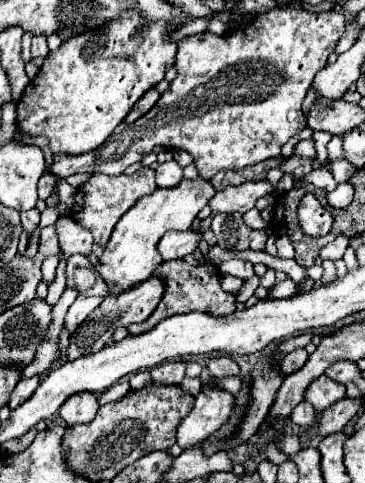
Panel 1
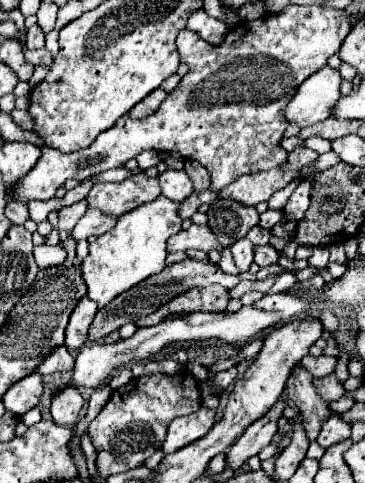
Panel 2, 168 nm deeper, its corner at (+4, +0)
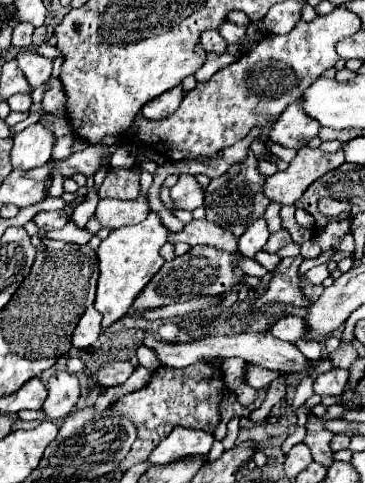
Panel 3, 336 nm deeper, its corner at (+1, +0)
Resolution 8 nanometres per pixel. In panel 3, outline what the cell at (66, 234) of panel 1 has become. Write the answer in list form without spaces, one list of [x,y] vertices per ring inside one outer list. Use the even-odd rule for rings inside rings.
[[[139,165],[134,167],[140,175],[141,192],[138,198],[133,201],[121,201],[121,199],[99,199],[97,205],[97,219],[107,229],[119,229],[125,225],[141,223],[149,215],[147,205],[147,192],[153,183],[153,175],[143,171]]]

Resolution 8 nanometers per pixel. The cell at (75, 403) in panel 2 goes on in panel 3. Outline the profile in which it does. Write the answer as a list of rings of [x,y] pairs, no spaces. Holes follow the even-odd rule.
[[[57,371],[47,383],[47,399],[43,403],[43,411],[47,419],[61,421],[75,411],[75,403],[79,399],[79,381],[77,375],[67,371]]]

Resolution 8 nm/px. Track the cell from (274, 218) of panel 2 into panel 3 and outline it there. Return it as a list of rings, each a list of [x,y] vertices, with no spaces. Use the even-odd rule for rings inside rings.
[[[261,217],[259,221],[255,221],[253,225],[247,227],[247,231],[239,237],[239,253],[243,257],[255,257],[257,251],[261,251],[261,247],[267,243],[269,239],[269,229],[265,219]]]

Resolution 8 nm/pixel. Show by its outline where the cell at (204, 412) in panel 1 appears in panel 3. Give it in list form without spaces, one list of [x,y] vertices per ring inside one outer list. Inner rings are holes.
[[[177,427],[163,439],[157,449],[147,459],[153,465],[167,465],[171,461],[181,461],[187,457],[203,457],[207,459],[213,445],[213,435],[201,429],[185,429]]]

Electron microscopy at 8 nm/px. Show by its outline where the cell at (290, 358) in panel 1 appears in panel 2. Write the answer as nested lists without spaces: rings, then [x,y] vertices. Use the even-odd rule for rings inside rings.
[[[296,365],[296,369],[292,369],[290,377],[288,377],[288,397],[298,405],[300,415],[304,417],[304,425],[306,425],[306,433],[308,439],[314,441],[322,421],[328,417],[328,403],[322,401],[322,397],[316,393],[314,385],[312,385],[312,375],[302,367]]]

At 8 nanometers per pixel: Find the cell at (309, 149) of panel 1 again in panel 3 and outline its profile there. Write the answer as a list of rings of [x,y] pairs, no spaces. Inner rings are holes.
[[[303,147],[297,151],[295,159],[285,171],[277,171],[275,175],[267,177],[263,193],[271,201],[293,205],[315,179],[323,177],[327,171],[333,171],[343,163],[343,149],[337,153],[325,153],[321,149]]]

